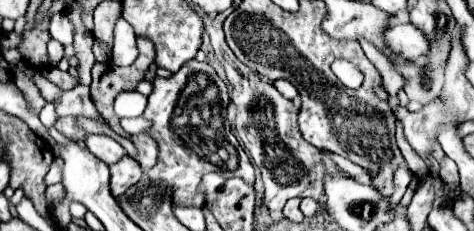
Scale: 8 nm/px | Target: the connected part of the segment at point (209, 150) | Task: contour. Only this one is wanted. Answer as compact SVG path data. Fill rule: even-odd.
M190 60L170 78L156 76L152 84L154 84L154 90L148 96L148 106L144 110L144 118L154 122L154 126L148 132L156 138L156 142L160 146L160 154L158 154L158 164L152 170L148 170L148 178L166 182L172 188L176 204L196 206L196 208L204 206L204 194L200 192L200 182L202 182L202 176L208 172L220 172L226 178L238 176L244 182L254 184L254 166L250 164L248 154L242 150L242 146L238 144L238 140L230 132L230 126L226 120L226 108L230 104L228 88L208 62Z

